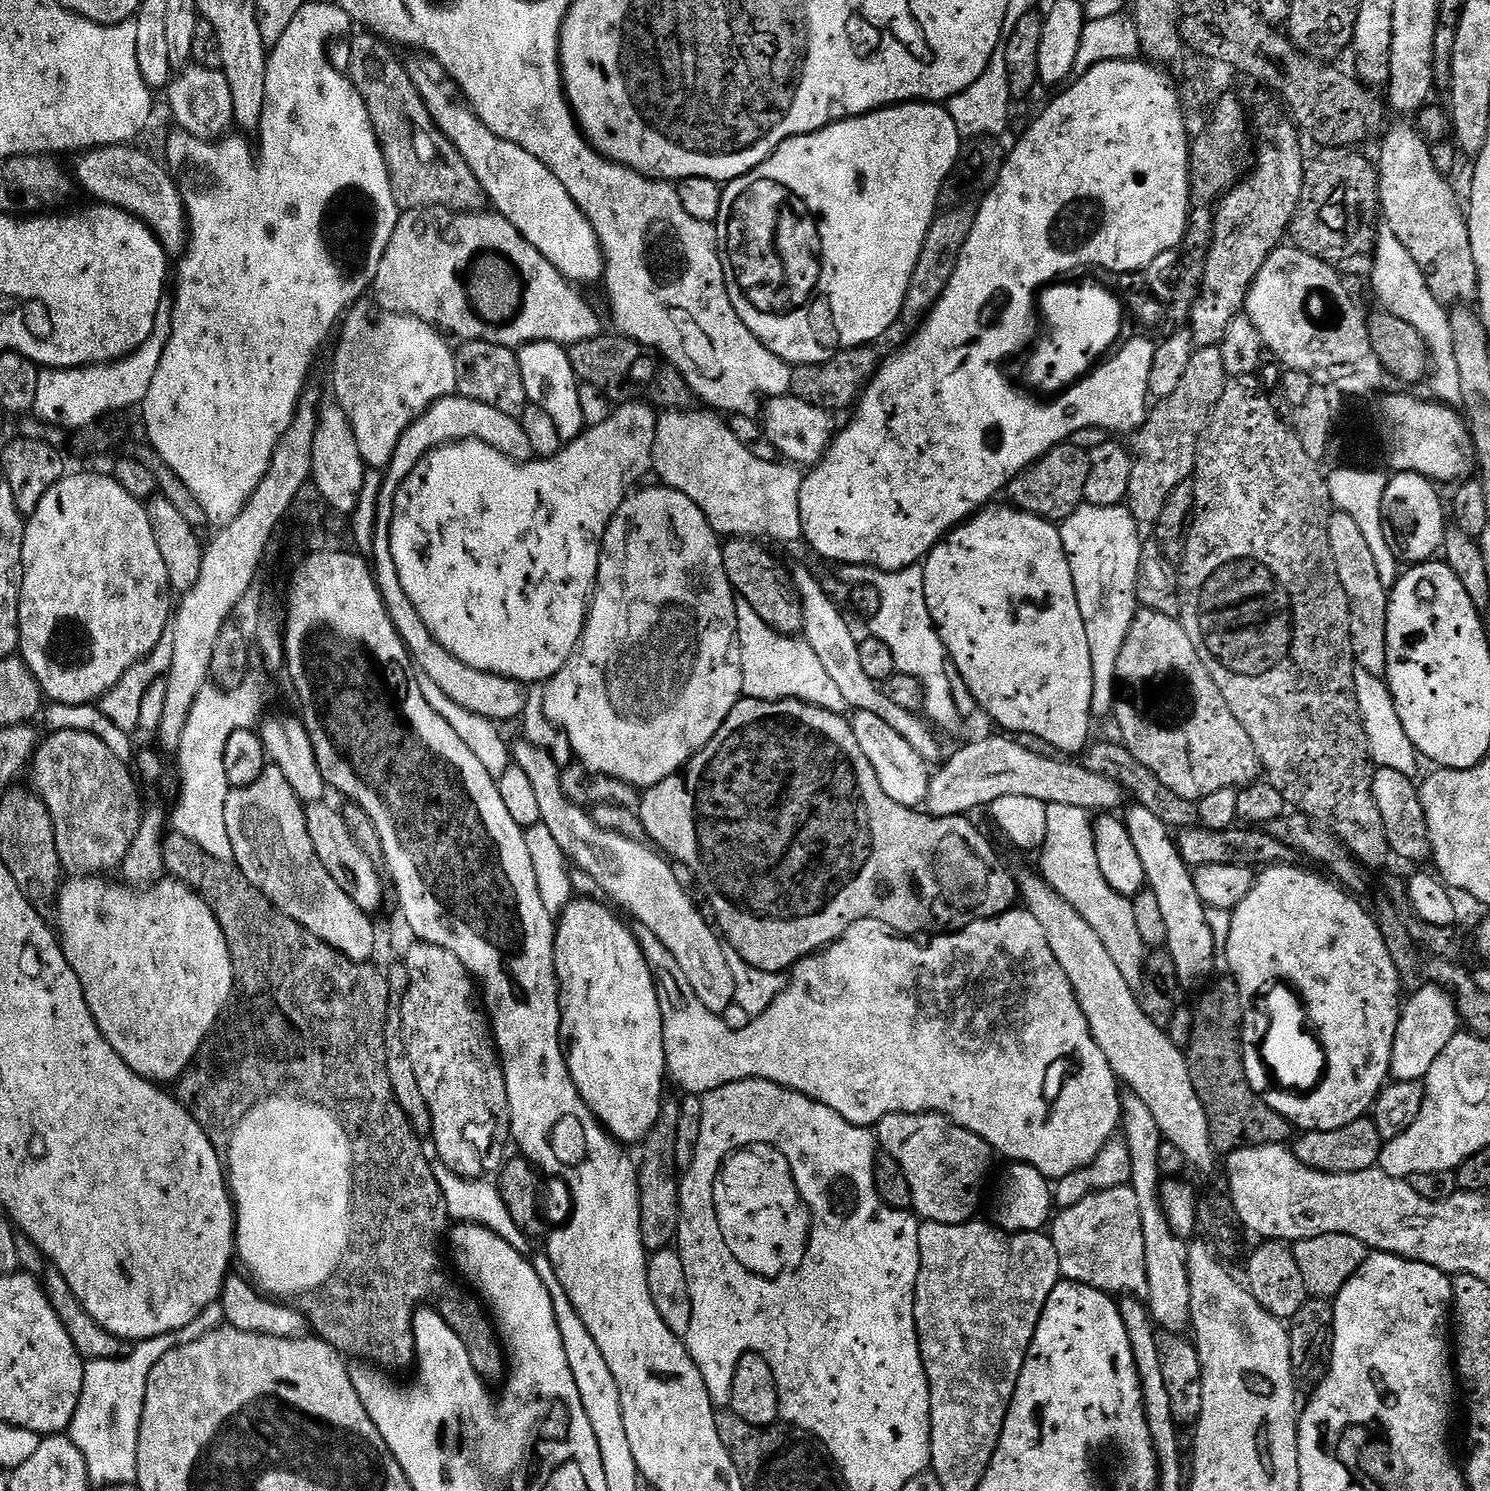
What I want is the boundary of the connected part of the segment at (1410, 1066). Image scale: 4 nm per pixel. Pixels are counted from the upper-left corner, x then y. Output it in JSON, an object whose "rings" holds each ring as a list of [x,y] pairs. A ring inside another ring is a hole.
{"rings":[[[1431,982],[1421,983],[1420,989],[1411,993],[1400,1009],[1398,1030],[1394,1034],[1391,1079],[1423,1081],[1430,1066],[1434,1066],[1438,1054],[1450,1046],[1450,1038],[1454,1038],[1461,1028],[1460,1015],[1452,993]]]}

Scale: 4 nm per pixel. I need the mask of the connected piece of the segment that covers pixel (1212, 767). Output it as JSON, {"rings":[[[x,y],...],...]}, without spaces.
{"rings":[[[1149,608],[1137,611],[1134,622],[1126,634],[1126,642],[1122,642],[1122,654],[1118,654],[1116,678],[1122,689],[1114,709],[1114,721],[1116,720],[1117,726],[1120,727],[1119,739],[1130,750],[1130,754],[1134,754],[1134,758],[1138,758],[1138,762],[1142,762],[1142,766],[1154,770],[1154,774],[1158,774],[1158,779],[1164,785],[1170,786],[1170,790],[1174,790],[1174,794],[1193,802],[1199,802],[1202,798],[1206,798],[1206,794],[1214,794],[1214,790],[1226,790],[1227,788],[1239,790],[1245,784],[1255,784],[1261,779],[1260,759],[1256,756],[1250,734],[1246,734],[1246,730],[1242,730],[1242,722],[1238,722],[1238,718],[1234,718],[1226,698],[1222,698],[1222,690],[1218,690],[1218,686],[1214,686],[1214,678],[1210,678],[1210,670],[1206,670],[1206,666],[1202,666],[1202,658],[1198,658],[1198,650],[1194,650],[1194,642],[1190,642],[1186,630],[1180,625],[1177,617],[1158,614]]]}

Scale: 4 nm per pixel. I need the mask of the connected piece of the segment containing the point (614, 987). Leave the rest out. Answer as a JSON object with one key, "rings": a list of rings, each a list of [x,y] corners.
{"rings":[[[573,898],[564,912],[559,913],[556,925],[556,980],[560,983],[560,1038],[564,1045],[564,1057],[568,1059],[568,1069],[572,1075],[574,1086],[578,1094],[586,1102],[589,1110],[596,1115],[596,1119],[604,1125],[605,1130],[615,1140],[619,1140],[625,1146],[639,1145],[650,1134],[654,1122],[658,1122],[660,1106],[665,1099],[664,1080],[666,1084],[666,1054],[664,1053],[664,1035],[662,1034],[662,1010],[656,993],[656,983],[652,977],[650,966],[642,954],[639,942],[636,941],[636,933],[630,927],[627,928],[610,909],[604,904],[599,904],[596,898]]]}

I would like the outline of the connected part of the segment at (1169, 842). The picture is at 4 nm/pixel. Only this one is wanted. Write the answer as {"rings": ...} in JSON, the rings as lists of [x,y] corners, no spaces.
{"rings":[[[1133,803],[1128,816],[1123,817],[1124,825],[1130,830],[1130,839],[1134,841],[1134,850],[1138,850],[1138,859],[1142,861],[1142,870],[1146,870],[1147,887],[1158,898],[1158,907],[1162,909],[1162,919],[1166,921],[1166,938],[1168,943],[1166,950],[1170,958],[1174,958],[1176,973],[1180,984],[1196,984],[1199,980],[1207,981],[1213,975],[1212,967],[1216,964],[1216,952],[1218,956],[1218,944],[1216,948],[1216,936],[1212,933],[1212,924],[1208,921],[1209,909],[1205,908],[1202,898],[1198,898],[1198,890],[1194,890],[1193,869],[1188,867],[1182,858],[1180,848],[1177,847],[1173,833],[1162,822],[1162,818],[1150,814],[1142,805]]]}

